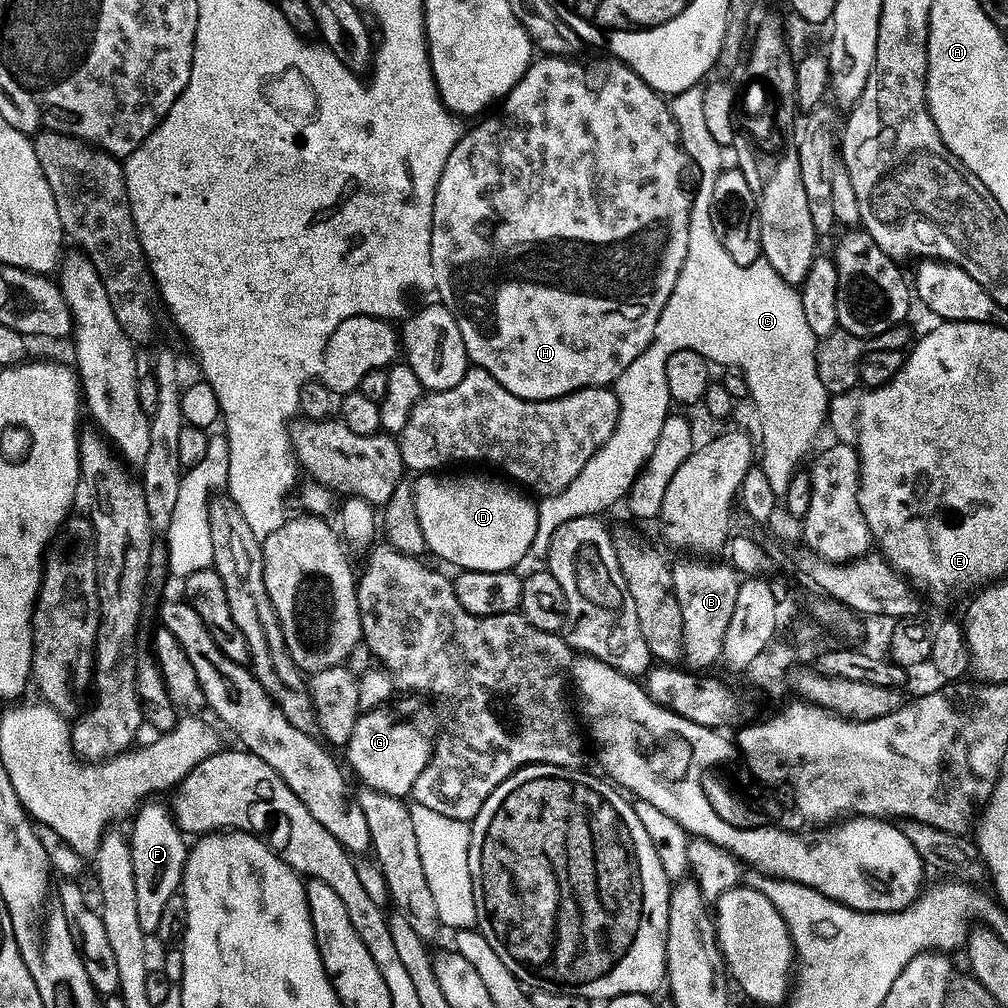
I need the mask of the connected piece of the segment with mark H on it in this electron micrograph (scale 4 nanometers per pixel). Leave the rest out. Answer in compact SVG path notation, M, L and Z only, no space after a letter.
M550 55L537 59L522 78L522 82L518 82L518 86L514 86L512 93L502 101L502 107L499 109L501 112L493 120L481 119L479 121L481 124L473 132L472 129L465 131L458 146L454 146L454 154L450 154L450 162L446 162L442 182L438 182L438 194L434 198L434 230L432 231L430 250L432 251L432 265L436 275L436 292L439 299L454 314L454 318L458 322L458 330L462 330L462 342L466 342L469 361L475 367L485 368L501 386L510 390L510 394L523 400L557 400L563 396L572 396L576 392L581 392L583 388L606 388L615 385L621 374L630 366L634 366L634 362L638 362L638 358L645 350L656 343L658 322L666 310L666 302L670 302L670 298L674 294L674 286L678 286L682 266L686 266L686 250L690 250L690 210L692 209L693 193L690 188L684 185L686 157L683 148L680 147L680 131L672 117L669 101L654 91L649 84L642 82L642 78L638 74L634 74L634 70L630 70L618 60L609 59L608 65L598 69L596 76L590 77L589 80L587 74L574 61L576 60L572 58Z

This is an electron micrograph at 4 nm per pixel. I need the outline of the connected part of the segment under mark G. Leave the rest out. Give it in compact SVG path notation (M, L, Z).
M409 697L399 704L398 710L386 708L361 715L353 732L353 738L346 747L349 764L347 767L349 769L352 767L356 771L357 778L366 787L373 788L384 796L413 795L418 778L422 778L422 770L426 770L426 766L432 761L432 754L436 750L438 737L442 732L439 711L427 699Z

